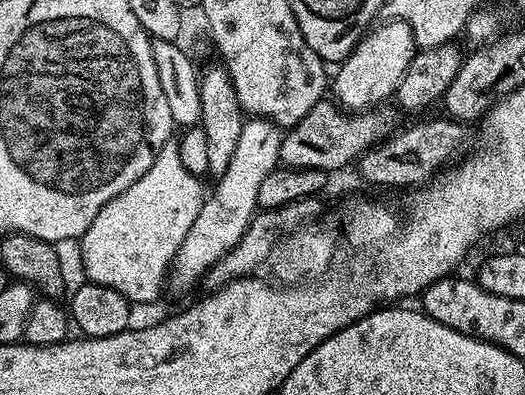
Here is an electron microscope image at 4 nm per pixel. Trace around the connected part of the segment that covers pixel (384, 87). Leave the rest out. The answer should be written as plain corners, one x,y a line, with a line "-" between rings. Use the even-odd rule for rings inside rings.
384,20
384,23
373,25
365,33
364,37
356,43
350,53
344,57
343,62
335,67
334,73
330,78
330,94
337,107
343,108
348,112
359,112
361,110
377,109
384,101
391,99
396,93
396,86
406,74
406,68
410,68
410,60
418,52
414,34
404,22
395,20

